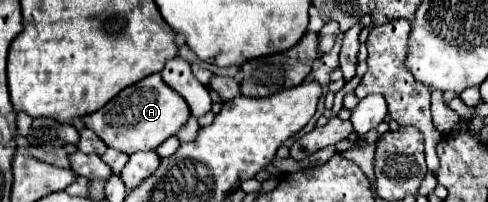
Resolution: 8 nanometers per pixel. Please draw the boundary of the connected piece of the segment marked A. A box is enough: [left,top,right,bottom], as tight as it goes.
[83,74,191,156]

